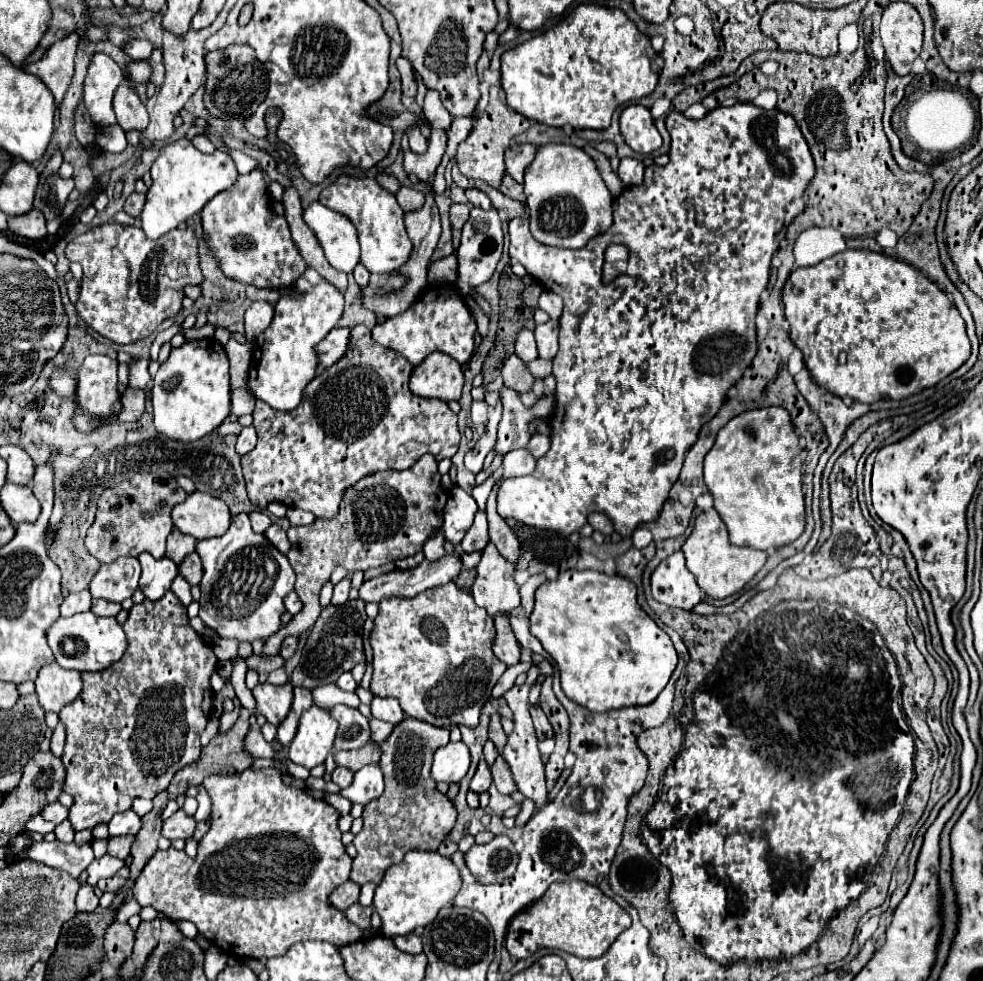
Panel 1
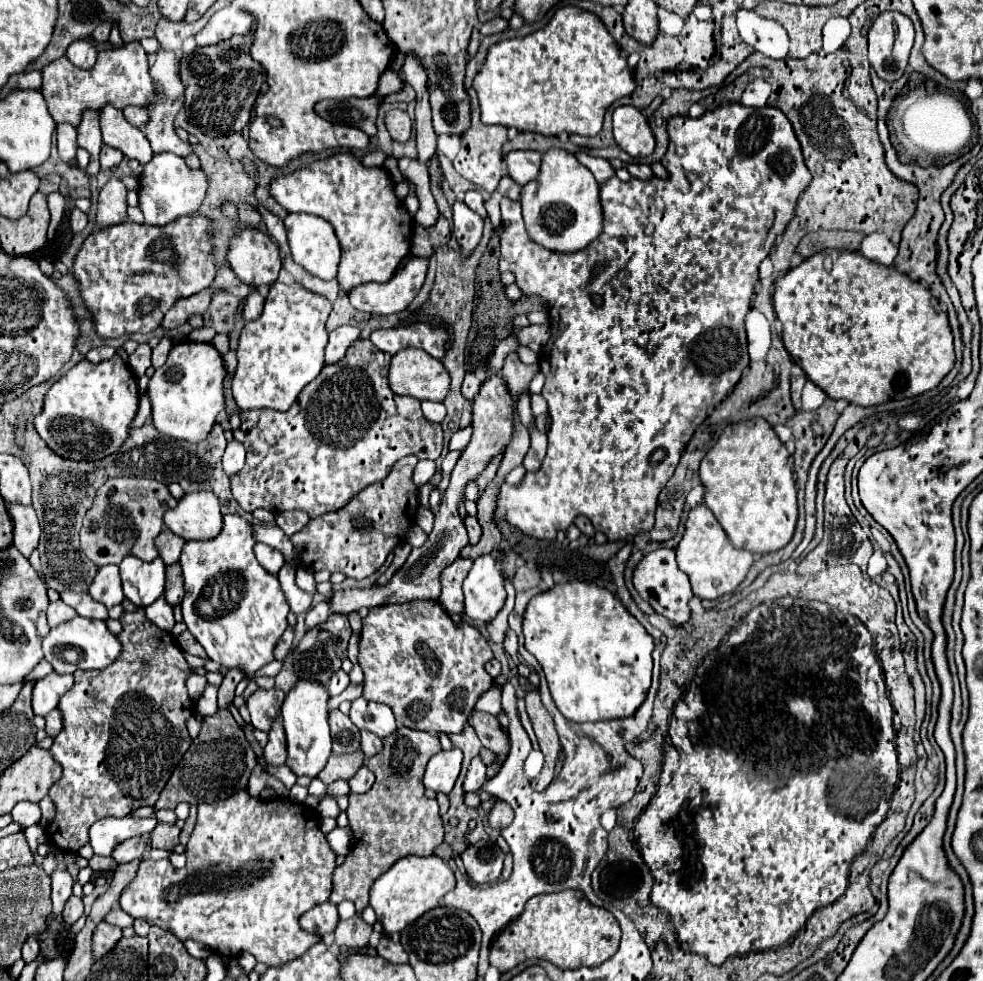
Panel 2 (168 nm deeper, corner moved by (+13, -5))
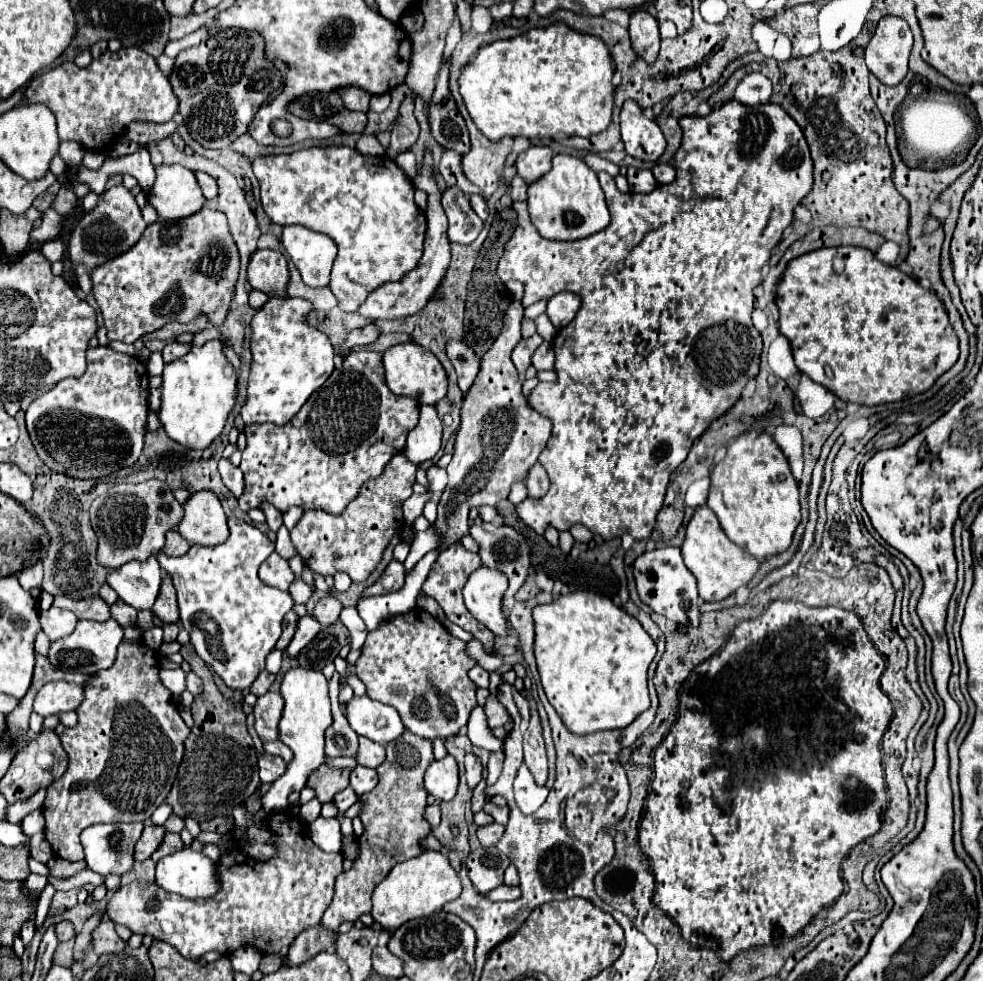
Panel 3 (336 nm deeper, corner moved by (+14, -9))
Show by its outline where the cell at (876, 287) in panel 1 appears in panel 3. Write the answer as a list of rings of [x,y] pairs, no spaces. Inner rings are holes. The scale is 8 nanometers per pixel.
[[[819,248],[793,258],[777,284],[777,308],[779,330],[791,342],[799,372],[825,384],[825,388],[845,402],[877,406],[917,396],[929,390],[959,356],[959,338],[937,294],[925,290],[915,278],[899,268],[883,264],[877,260],[875,252],[867,248]],[[835,258],[841,258],[845,264],[841,272],[833,266]]]

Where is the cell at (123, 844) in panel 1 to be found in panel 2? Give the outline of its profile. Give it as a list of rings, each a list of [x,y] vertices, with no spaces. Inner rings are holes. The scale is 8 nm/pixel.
[[[130,838],[130,840],[124,840],[122,844],[118,844],[112,852],[112,858],[120,864],[120,862],[132,862],[136,858],[140,858],[144,854],[144,850],[148,848],[148,842],[146,838]]]

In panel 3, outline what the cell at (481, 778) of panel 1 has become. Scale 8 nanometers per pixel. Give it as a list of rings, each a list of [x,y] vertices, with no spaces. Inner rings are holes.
[[[467,752],[465,754],[465,776],[467,776],[467,784],[469,788],[475,788],[481,782],[481,762],[475,754]]]

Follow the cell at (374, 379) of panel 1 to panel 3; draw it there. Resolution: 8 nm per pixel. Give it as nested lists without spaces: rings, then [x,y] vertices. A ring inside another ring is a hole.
[[[351,352],[289,424],[281,428],[277,424],[245,426],[247,448],[239,466],[245,474],[245,492],[239,506],[247,512],[267,500],[279,512],[299,506],[339,514],[357,496],[365,480],[381,476],[385,464],[403,452],[405,438],[417,420],[417,400],[389,392],[381,354]]]

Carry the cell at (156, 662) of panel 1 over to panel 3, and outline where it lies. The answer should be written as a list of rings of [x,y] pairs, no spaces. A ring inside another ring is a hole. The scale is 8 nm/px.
[[[123,640],[119,644],[113,668],[97,672],[85,686],[85,700],[77,708],[77,726],[67,728],[61,734],[61,744],[69,754],[69,768],[47,788],[47,798],[43,804],[45,836],[59,858],[69,862],[83,860],[79,842],[83,828],[93,824],[145,822],[155,808],[165,802],[183,758],[183,742],[189,736],[189,728],[179,716],[177,706],[171,702],[171,692],[161,684],[157,672],[159,662],[153,648],[149,648],[143,640]]]

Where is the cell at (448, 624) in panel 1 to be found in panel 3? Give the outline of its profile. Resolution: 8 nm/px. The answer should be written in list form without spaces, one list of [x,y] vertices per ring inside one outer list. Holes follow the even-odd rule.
[[[413,608],[411,612],[395,616],[383,622],[381,628],[369,632],[363,646],[363,656],[355,664],[355,674],[367,686],[369,698],[385,702],[399,712],[409,732],[421,738],[445,740],[449,736],[455,736],[467,724],[471,710],[477,706],[477,700],[475,700],[477,686],[467,676],[469,668],[473,666],[475,666],[475,660],[471,660],[465,654],[465,642],[453,638],[443,628],[443,624],[437,622],[437,618],[429,616],[429,612],[421,608]]]

